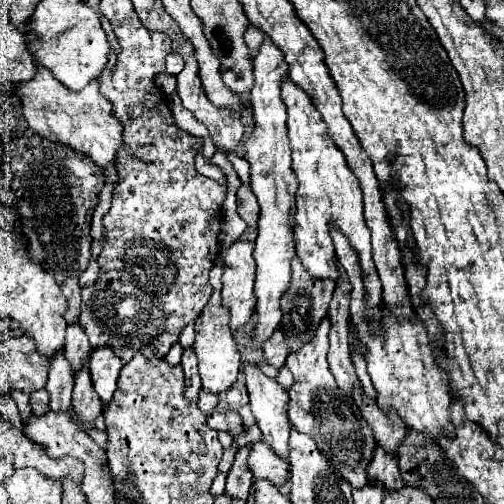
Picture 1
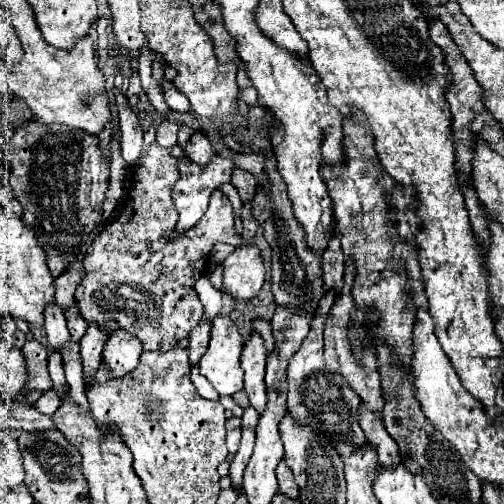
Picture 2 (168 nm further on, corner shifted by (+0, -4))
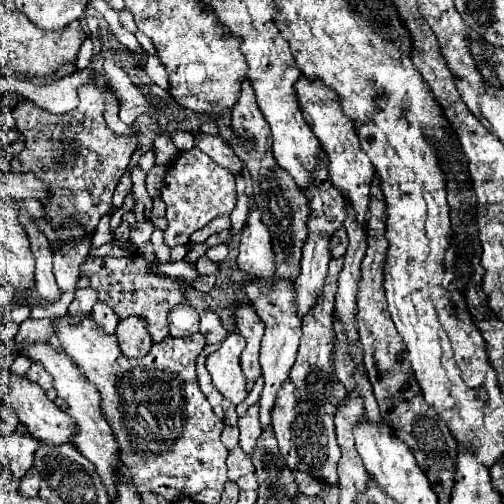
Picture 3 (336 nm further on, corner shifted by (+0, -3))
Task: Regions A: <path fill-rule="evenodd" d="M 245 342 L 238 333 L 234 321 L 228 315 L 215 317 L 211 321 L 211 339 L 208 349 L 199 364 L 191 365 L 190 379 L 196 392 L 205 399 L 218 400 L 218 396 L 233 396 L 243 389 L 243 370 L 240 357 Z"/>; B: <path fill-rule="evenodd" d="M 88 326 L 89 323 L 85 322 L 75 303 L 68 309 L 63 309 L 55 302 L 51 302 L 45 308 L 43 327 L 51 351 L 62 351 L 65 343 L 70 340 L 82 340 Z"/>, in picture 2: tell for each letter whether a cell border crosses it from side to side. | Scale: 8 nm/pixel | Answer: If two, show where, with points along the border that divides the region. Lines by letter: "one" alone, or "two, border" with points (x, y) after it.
A: two, border (199, 364), (199, 373), (219, 395)
B: two, border (65, 309), (65, 324), (71, 339)

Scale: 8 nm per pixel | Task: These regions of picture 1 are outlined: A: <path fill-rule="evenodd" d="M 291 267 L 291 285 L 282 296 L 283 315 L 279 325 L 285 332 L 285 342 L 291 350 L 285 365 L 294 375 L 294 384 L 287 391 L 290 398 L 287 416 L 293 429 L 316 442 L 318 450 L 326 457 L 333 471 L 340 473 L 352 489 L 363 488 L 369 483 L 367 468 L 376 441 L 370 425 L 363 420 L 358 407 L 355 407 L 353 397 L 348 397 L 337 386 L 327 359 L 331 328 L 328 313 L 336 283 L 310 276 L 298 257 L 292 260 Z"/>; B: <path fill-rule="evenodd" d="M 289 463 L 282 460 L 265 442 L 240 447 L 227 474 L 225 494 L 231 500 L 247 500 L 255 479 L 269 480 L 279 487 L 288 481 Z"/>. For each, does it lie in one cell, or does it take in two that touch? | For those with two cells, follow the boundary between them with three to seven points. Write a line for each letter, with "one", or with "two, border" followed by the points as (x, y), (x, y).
A: two, border (327, 317), (318, 325), (308, 341), (291, 352)
B: two, border (249, 447), (246, 459), (247, 467), (254, 479)

